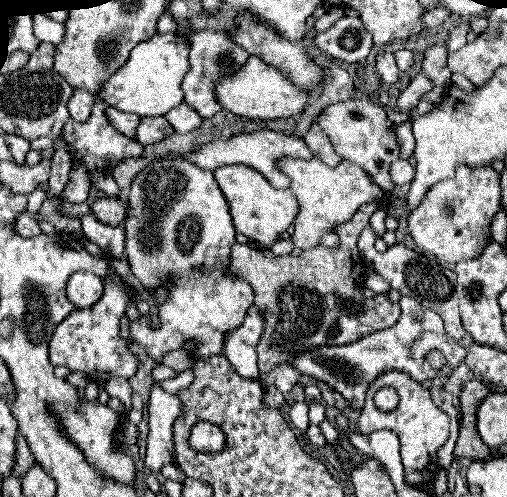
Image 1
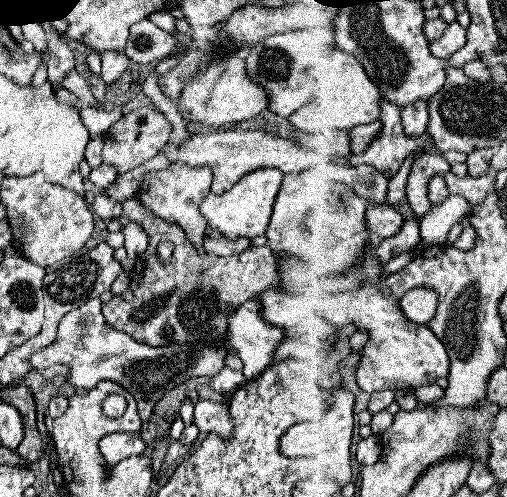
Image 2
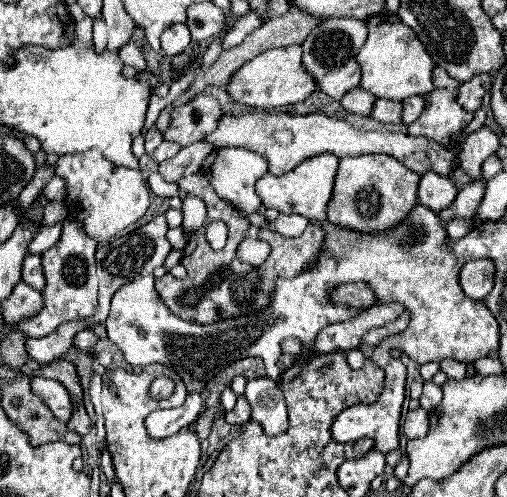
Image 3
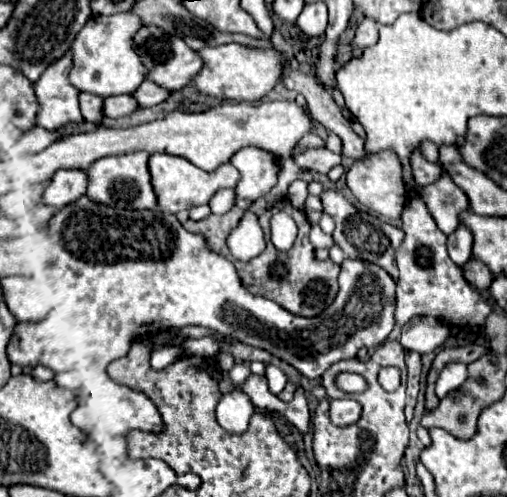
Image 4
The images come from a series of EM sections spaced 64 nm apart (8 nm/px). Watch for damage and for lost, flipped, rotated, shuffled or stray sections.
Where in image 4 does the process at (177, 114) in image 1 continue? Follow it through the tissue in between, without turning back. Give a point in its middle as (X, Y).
(148, 95)

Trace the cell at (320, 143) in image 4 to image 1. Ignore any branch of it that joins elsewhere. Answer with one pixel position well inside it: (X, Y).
(403, 173)

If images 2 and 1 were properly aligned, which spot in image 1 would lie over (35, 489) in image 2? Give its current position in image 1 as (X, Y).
(468, 483)

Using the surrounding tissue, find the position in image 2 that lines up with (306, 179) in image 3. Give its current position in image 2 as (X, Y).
(250, 195)

